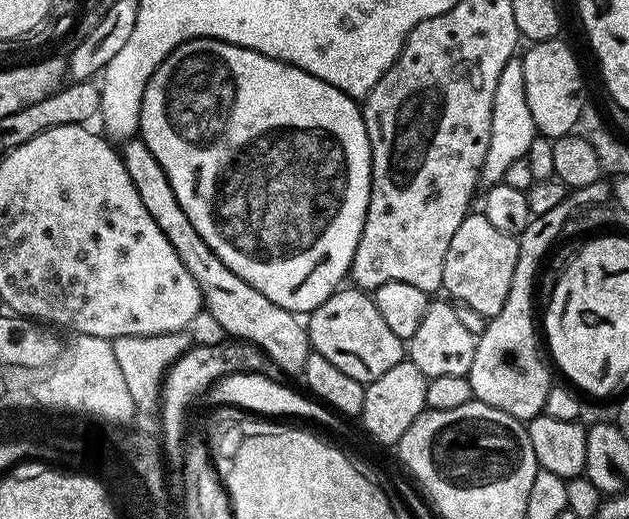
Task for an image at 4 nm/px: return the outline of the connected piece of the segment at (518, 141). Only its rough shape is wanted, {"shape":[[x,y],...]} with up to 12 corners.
{"shape":[[523,58],[494,88],[481,188],[504,181],[538,138]]}

